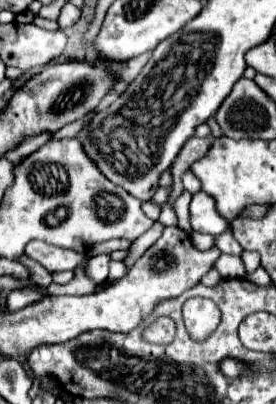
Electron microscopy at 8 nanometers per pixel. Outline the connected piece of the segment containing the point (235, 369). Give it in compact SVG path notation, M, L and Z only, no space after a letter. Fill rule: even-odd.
M224 359L222 373L228 377L238 377L238 375L248 375L250 371L246 371L246 367L242 367L242 363L234 363L234 359Z

